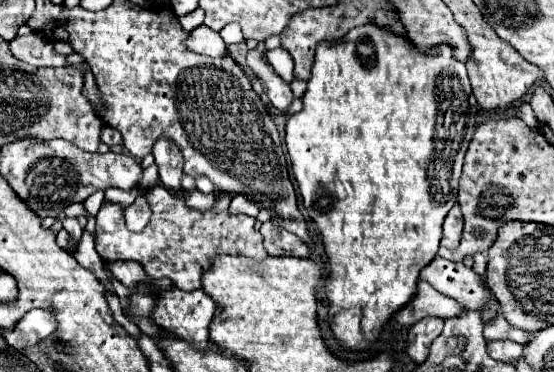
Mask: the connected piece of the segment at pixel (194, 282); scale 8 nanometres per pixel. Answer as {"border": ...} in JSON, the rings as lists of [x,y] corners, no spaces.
{"border":[[[155,185],[153,189],[147,191],[147,199],[151,203],[153,215],[149,225],[141,231],[141,233],[131,233],[125,227],[125,219],[123,219],[123,207],[115,205],[115,203],[103,203],[99,213],[97,213],[97,239],[95,239],[95,249],[97,253],[107,259],[107,261],[117,261],[117,259],[131,259],[131,261],[139,261],[145,267],[145,273],[151,279],[161,279],[161,277],[169,277],[177,289],[181,291],[195,291],[201,289],[201,273],[205,273],[205,269],[209,267],[209,261],[213,261],[213,257],[227,253],[227,255],[243,255],[255,261],[263,261],[267,257],[265,249],[263,249],[263,237],[259,231],[253,229],[255,219],[249,215],[233,215],[227,211],[231,197],[227,193],[217,195],[217,203],[211,211],[195,211],[191,207],[185,205],[181,195],[173,195],[171,191],[167,191],[163,185]]]}

